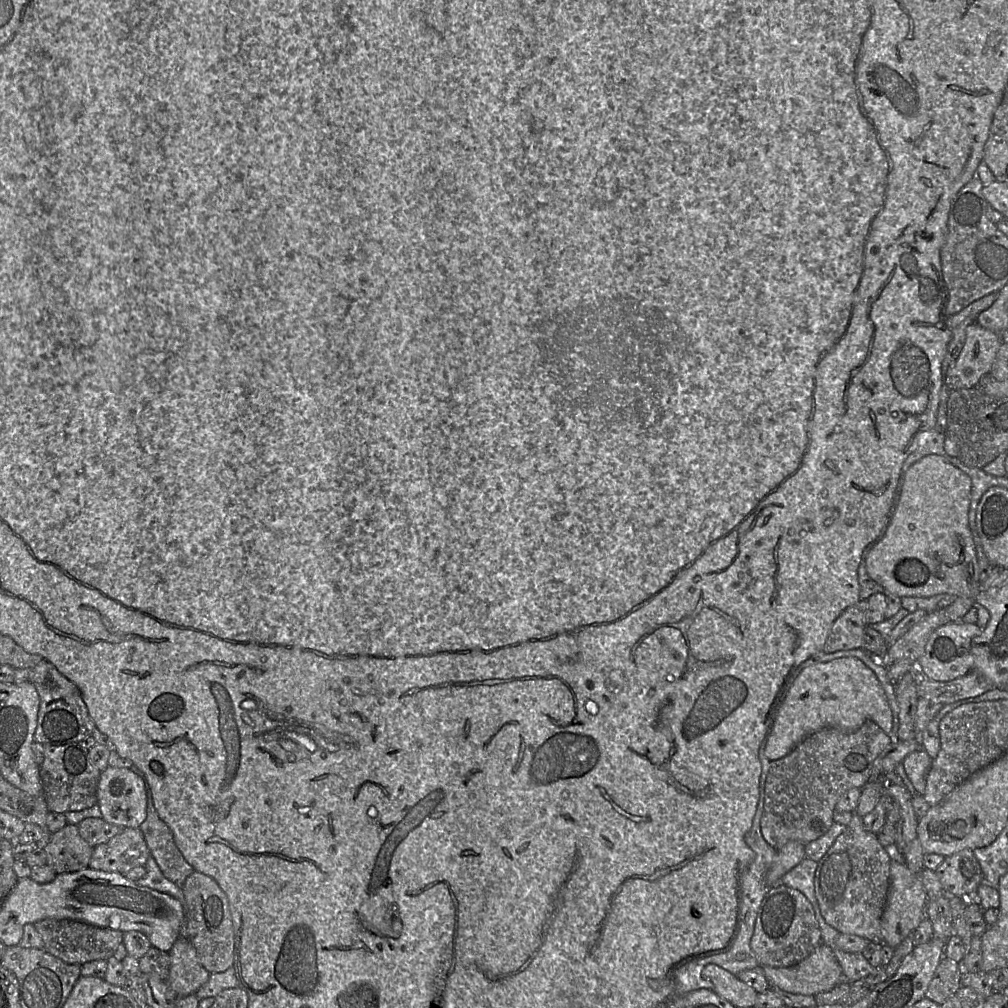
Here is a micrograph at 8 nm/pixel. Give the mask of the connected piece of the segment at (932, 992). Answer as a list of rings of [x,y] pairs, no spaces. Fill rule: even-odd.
[[[944,955],[929,983],[925,997],[942,1005],[950,996],[955,995],[962,985],[963,976],[959,963]]]

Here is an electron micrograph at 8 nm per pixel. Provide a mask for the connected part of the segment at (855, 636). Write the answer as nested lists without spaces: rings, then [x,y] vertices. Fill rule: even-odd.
[[[866,599],[846,608],[834,621],[822,651],[832,653],[841,650],[863,649],[867,608]]]

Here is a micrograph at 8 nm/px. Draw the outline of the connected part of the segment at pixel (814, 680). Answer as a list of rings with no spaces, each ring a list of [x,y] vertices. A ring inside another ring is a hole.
[[[842,657],[837,658],[828,662],[820,662],[808,666],[798,666],[787,679],[787,685],[785,685],[776,709],[774,710],[772,719],[771,719],[771,729],[769,731],[766,746],[765,746],[765,755],[770,761],[778,760],[789,754],[796,745],[798,745],[802,740],[804,740],[809,735],[812,735],[825,728],[836,728],[844,732],[854,732],[861,727],[861,725],[867,721],[871,720],[875,722],[887,735],[891,733],[892,730],[892,712],[889,706],[888,700],[884,693],[884,690],[875,675],[875,673],[866,666],[863,661],[856,657]]]

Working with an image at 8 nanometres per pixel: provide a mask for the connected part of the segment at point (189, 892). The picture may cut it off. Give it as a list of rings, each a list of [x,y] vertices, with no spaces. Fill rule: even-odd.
[[[196,871],[187,877],[181,889],[186,902],[186,938],[210,974],[224,972],[234,963],[234,928],[226,894],[214,879]]]

